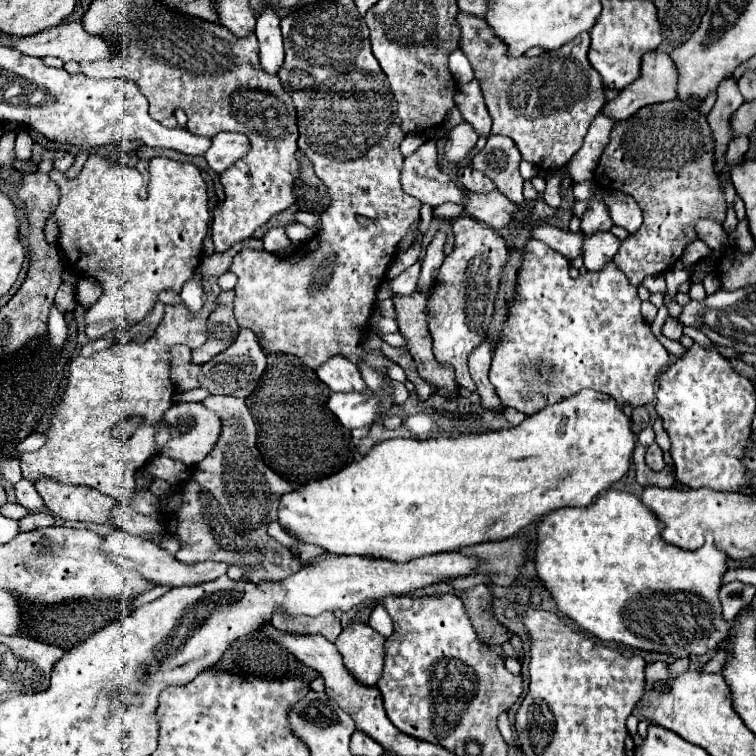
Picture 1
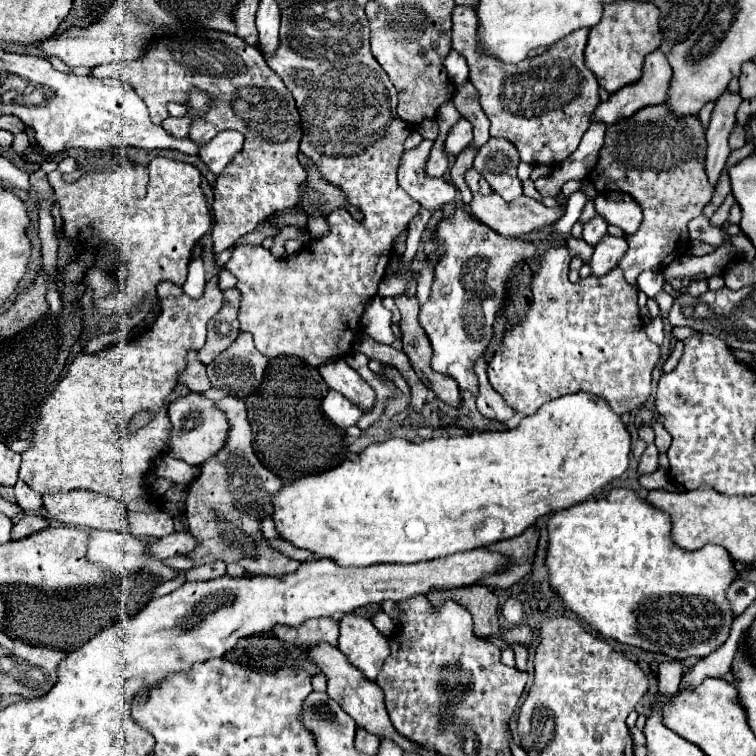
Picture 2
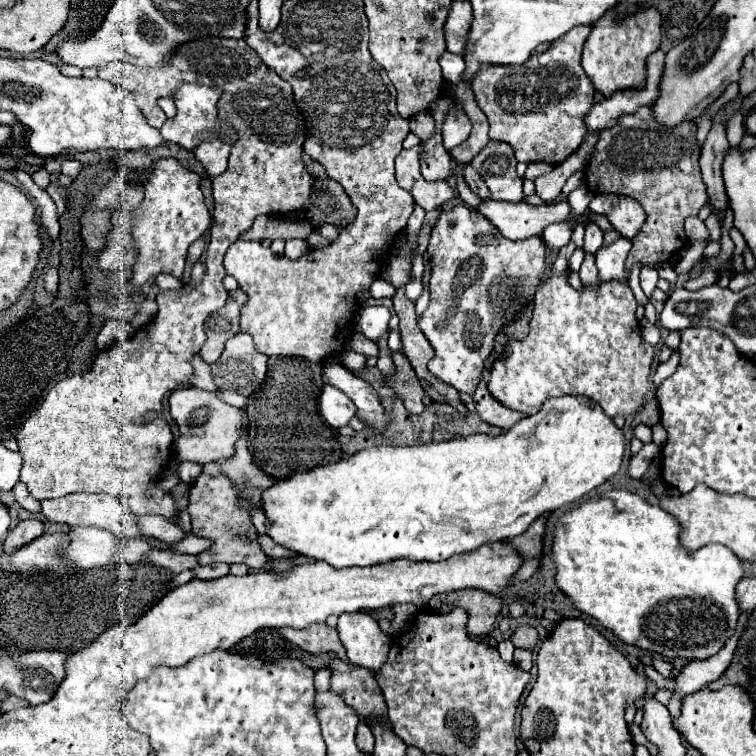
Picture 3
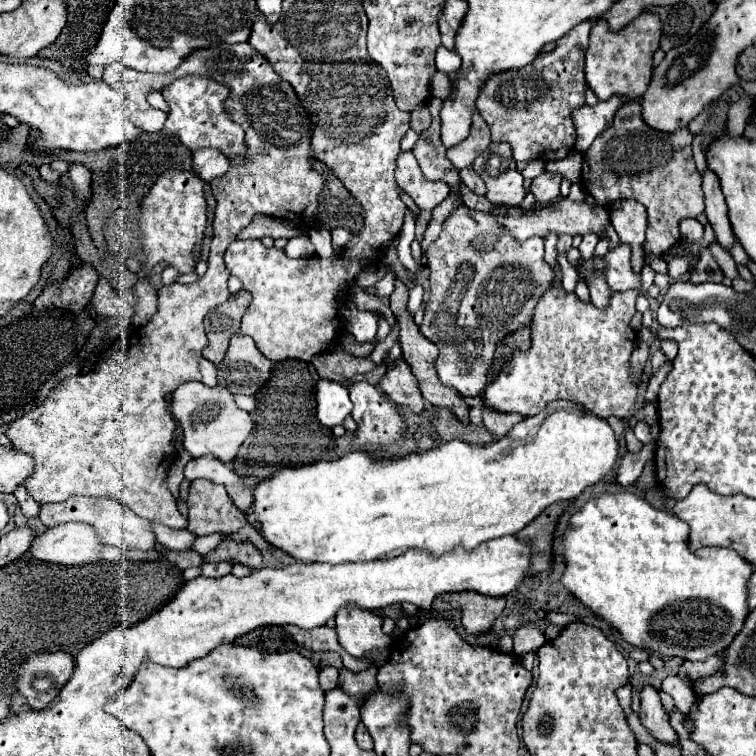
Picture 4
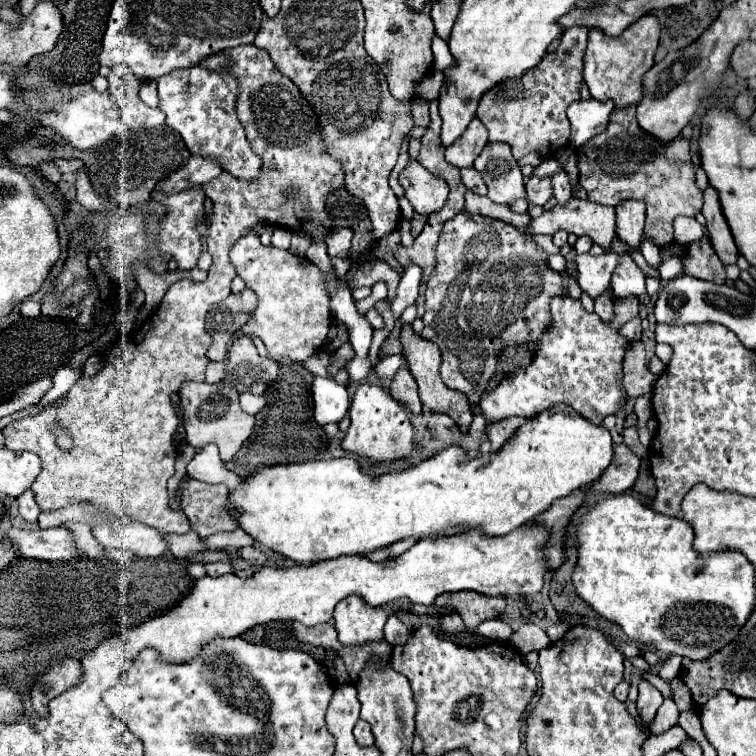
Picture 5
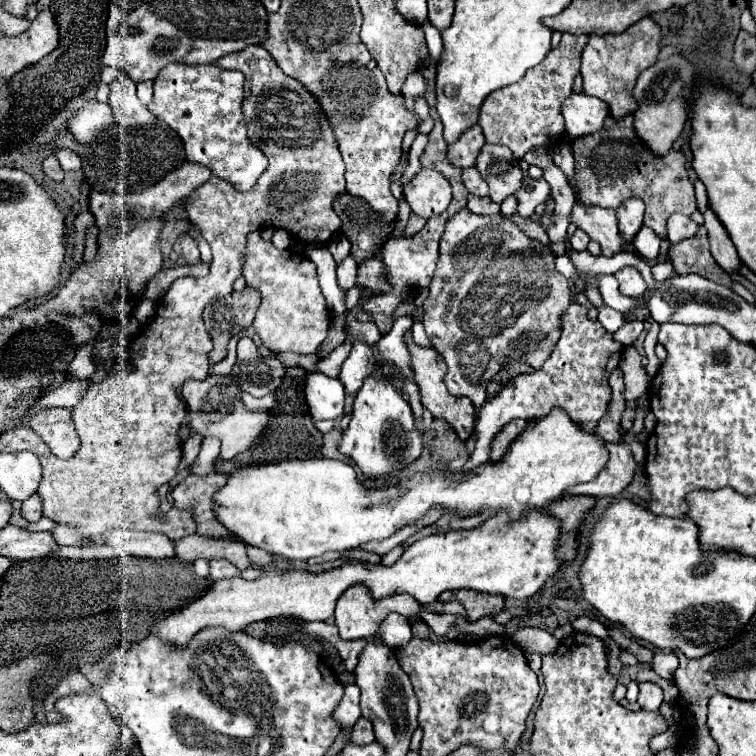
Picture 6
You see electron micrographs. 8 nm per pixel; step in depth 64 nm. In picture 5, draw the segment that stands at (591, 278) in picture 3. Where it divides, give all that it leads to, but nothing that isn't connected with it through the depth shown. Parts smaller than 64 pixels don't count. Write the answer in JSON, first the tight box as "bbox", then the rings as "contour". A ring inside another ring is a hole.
{"bbox":[594,290,614,322],"contour":[[[608,290],[602,292],[602,294],[596,298],[596,302],[594,302],[594,310],[596,310],[596,314],[598,314],[602,320],[606,320],[606,322],[612,320],[612,316],[614,316],[614,308],[612,308]]]}

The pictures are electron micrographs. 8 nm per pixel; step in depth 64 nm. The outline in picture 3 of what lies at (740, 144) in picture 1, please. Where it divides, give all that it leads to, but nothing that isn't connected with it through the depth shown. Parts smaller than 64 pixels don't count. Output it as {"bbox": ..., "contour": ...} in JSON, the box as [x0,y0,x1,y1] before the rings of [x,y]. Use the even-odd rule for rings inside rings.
{"bbox":[726,108,746,146],"contour":[[[736,108],[736,110],[730,114],[730,118],[728,118],[726,138],[728,138],[728,142],[730,142],[732,146],[738,146],[740,140],[742,140],[742,136],[744,136],[744,132],[746,132],[744,120],[746,120],[746,116],[740,112],[740,108]]]}

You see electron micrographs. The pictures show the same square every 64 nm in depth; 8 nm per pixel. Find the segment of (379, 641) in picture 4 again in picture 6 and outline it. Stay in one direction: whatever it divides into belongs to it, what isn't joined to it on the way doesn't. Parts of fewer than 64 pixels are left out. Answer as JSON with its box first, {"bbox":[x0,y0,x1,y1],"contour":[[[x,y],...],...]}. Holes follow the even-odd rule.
{"bbox":[334,584,424,640],"contour":[[[352,584],[348,590],[344,590],[340,600],[336,602],[336,614],[334,616],[336,616],[336,626],[340,630],[340,638],[356,640],[356,638],[370,638],[370,636],[374,636],[378,632],[382,620],[390,612],[400,612],[400,614],[406,614],[406,616],[418,616],[424,610],[422,610],[420,602],[416,602],[408,594],[396,594],[396,596],[374,600],[370,590],[364,584]]]}

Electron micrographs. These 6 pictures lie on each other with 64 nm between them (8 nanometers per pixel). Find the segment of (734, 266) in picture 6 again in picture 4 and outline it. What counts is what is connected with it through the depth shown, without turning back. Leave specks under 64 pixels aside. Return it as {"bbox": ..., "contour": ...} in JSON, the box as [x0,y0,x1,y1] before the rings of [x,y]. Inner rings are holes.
{"bbox":[702,168,734,252],"contour":[[[706,168],[704,174],[704,182],[702,182],[702,190],[706,196],[706,218],[710,222],[710,226],[714,228],[716,234],[716,242],[730,252],[730,248],[734,246],[734,234],[730,228],[730,220],[728,220],[728,208],[724,204],[724,196],[720,190],[720,182],[716,180],[716,174],[710,172]]]}

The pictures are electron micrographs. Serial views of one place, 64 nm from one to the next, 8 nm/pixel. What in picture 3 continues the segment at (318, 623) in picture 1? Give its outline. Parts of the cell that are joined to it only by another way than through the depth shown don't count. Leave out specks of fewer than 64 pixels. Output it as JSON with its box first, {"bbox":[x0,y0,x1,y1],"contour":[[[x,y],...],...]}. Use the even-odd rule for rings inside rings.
{"bbox":[280,624,348,662],"contour":[[[312,624],[310,628],[304,628],[304,630],[294,630],[294,628],[280,628],[280,634],[296,644],[298,648],[310,652],[310,654],[322,654],[322,652],[334,652],[340,656],[340,660],[348,662],[348,656],[346,656],[346,650],[344,646],[340,644],[340,638],[338,638],[338,632],[336,628],[330,628],[326,624]]]}

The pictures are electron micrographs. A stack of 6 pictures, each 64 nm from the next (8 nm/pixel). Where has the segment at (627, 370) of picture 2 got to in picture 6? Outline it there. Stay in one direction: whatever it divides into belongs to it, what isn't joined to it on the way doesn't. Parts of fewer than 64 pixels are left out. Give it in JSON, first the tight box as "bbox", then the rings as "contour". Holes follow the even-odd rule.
{"bbox":[458,304,624,472],"contour":[[[572,304],[568,312],[562,316],[562,336],[556,342],[546,364],[532,372],[514,378],[506,384],[494,398],[486,400],[480,408],[480,416],[476,422],[476,446],[470,454],[468,462],[458,472],[474,472],[478,466],[490,460],[490,448],[494,436],[516,418],[526,422],[540,420],[550,414],[552,408],[562,408],[574,424],[584,428],[584,432],[594,432],[598,420],[606,414],[606,408],[612,398],[612,390],[608,386],[608,376],[618,368],[624,346],[614,342],[612,334],[602,328],[600,322],[590,322],[586,316],[586,308],[580,304]]]}

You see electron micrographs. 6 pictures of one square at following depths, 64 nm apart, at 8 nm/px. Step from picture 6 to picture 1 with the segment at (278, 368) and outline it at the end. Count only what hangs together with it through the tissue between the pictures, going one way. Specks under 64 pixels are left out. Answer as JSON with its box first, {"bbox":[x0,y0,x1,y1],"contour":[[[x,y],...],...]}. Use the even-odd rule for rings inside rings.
{"bbox":[198,328,266,398],"contour":[[[244,328],[244,330],[240,330],[240,336],[236,338],[236,342],[230,348],[226,348],[222,354],[214,356],[210,362],[206,362],[202,366],[198,380],[202,384],[208,384],[212,394],[228,394],[228,396],[248,398],[252,394],[252,390],[258,386],[264,368],[266,368],[266,354],[258,346],[254,332]]]}

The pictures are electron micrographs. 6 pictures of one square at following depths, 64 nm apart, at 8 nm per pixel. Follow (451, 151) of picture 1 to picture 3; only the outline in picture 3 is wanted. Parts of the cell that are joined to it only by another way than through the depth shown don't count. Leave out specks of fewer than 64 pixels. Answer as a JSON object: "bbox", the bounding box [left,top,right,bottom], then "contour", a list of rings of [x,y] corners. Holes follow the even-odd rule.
{"bbox":[442,104,470,150],"contour":[[[454,104],[448,114],[446,114],[446,120],[444,120],[444,126],[442,126],[442,136],[444,136],[444,148],[446,150],[452,150],[454,146],[462,144],[468,136],[470,136],[470,120],[466,116],[466,112]]]}

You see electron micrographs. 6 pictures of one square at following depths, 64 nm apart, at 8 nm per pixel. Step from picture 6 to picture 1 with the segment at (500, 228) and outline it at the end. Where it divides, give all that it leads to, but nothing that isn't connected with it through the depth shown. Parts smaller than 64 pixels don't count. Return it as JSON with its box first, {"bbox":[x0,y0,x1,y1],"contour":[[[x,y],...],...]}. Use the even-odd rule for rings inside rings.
{"bbox":[428,216,510,392],"contour":[[[458,216],[452,220],[452,236],[454,252],[444,258],[428,296],[428,330],[434,342],[436,360],[452,366],[456,372],[456,382],[474,392],[476,384],[468,372],[468,356],[488,336],[494,300],[510,246],[496,230],[470,216]]]}

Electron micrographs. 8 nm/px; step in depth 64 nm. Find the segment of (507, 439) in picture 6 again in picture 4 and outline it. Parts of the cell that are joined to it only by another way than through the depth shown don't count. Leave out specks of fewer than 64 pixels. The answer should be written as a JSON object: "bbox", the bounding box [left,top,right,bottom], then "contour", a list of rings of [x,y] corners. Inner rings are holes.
{"bbox":[482,404,524,440],"contour":[[[482,404],[482,412],[484,412],[484,426],[492,434],[494,440],[502,440],[512,430],[514,424],[518,424],[518,422],[524,420],[520,414],[490,412],[490,408],[486,408],[484,404]]]}

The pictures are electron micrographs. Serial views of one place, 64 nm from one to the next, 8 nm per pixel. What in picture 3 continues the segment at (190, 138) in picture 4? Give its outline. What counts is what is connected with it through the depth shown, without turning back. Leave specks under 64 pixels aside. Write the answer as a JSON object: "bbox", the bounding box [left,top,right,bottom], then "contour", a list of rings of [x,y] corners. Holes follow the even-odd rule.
{"bbox":[160,82,238,150],"contour":[[[198,82],[180,84],[174,92],[176,116],[168,118],[164,122],[164,126],[160,128],[160,134],[164,136],[164,140],[176,142],[176,144],[184,146],[186,150],[196,150],[196,146],[204,140],[224,140],[226,144],[234,146],[234,142],[238,140],[238,132],[230,124],[226,124],[226,122],[222,124],[218,120],[216,102],[220,96],[222,96],[222,90],[216,86],[206,86],[206,84],[198,84]]]}

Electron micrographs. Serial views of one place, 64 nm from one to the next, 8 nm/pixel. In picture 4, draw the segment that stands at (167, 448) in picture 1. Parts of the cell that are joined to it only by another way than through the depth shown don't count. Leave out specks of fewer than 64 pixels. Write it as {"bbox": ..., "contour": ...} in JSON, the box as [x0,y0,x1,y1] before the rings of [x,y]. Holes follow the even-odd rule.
{"bbox":[172,382,252,462],"contour":[[[184,382],[172,394],[172,414],[178,418],[184,430],[182,446],[200,458],[202,454],[212,452],[222,462],[232,462],[240,444],[248,438],[252,430],[252,418],[248,412],[240,410],[234,402],[234,396],[224,386],[204,386],[202,382]]]}

